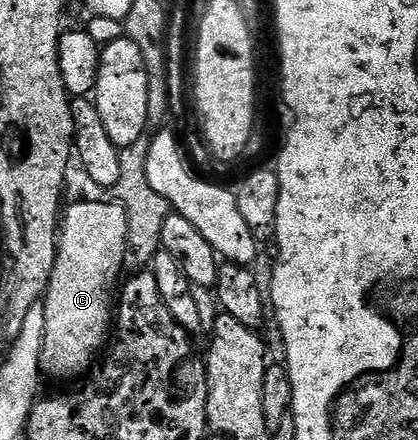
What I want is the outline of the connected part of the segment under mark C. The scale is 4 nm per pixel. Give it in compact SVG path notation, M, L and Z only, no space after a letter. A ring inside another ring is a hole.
M76 201L63 210L56 238L54 271L42 298L45 335L40 372L45 378L53 377L56 381L83 378L93 368L92 360L99 355L104 340L110 337L114 325L114 298L130 250L124 206L109 201Z

